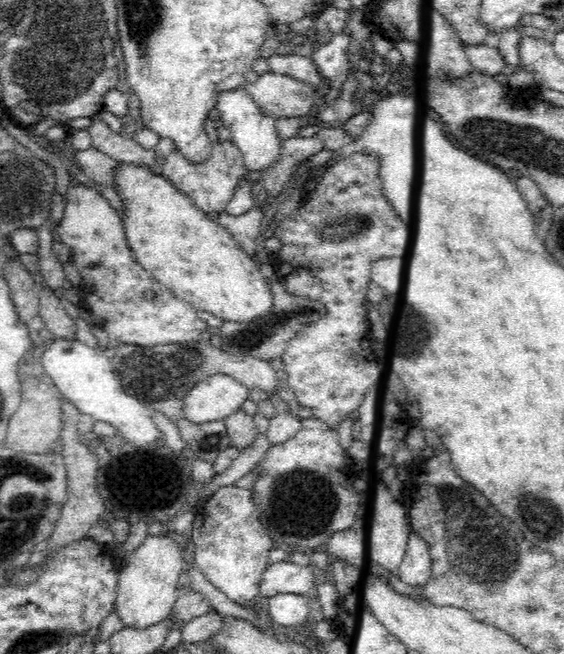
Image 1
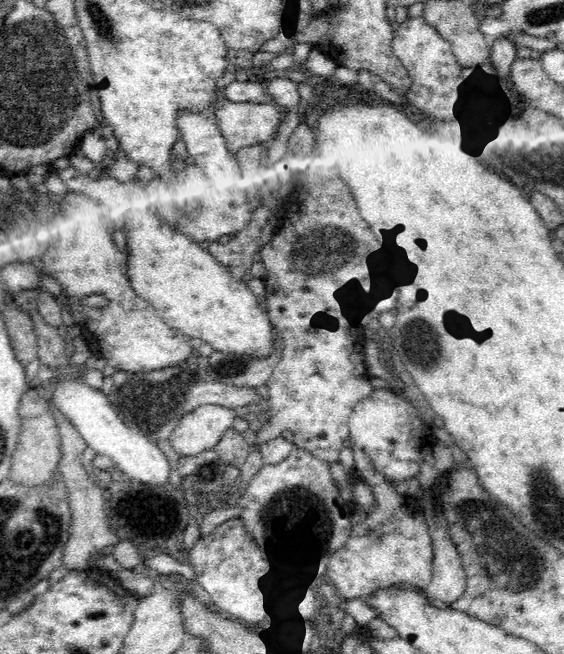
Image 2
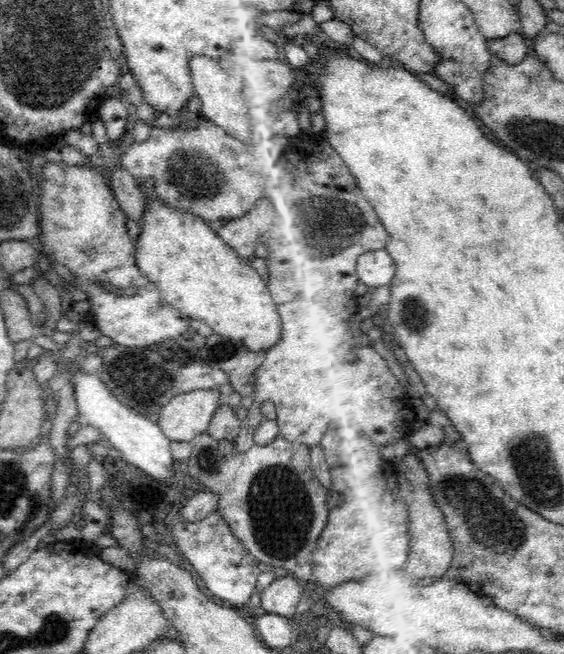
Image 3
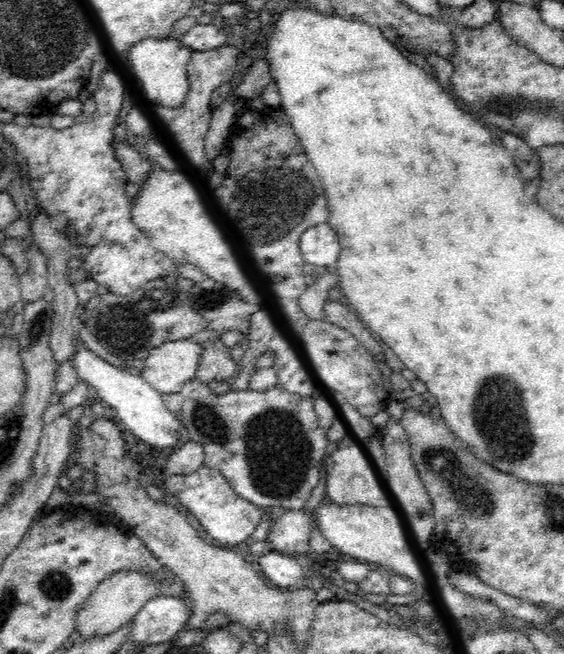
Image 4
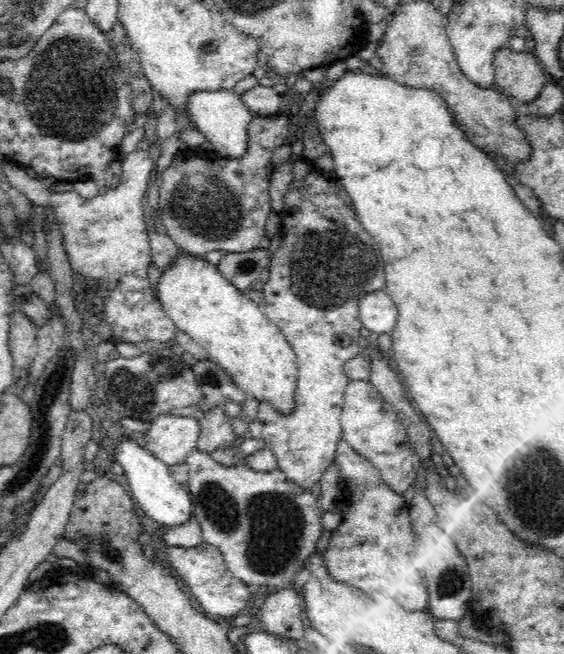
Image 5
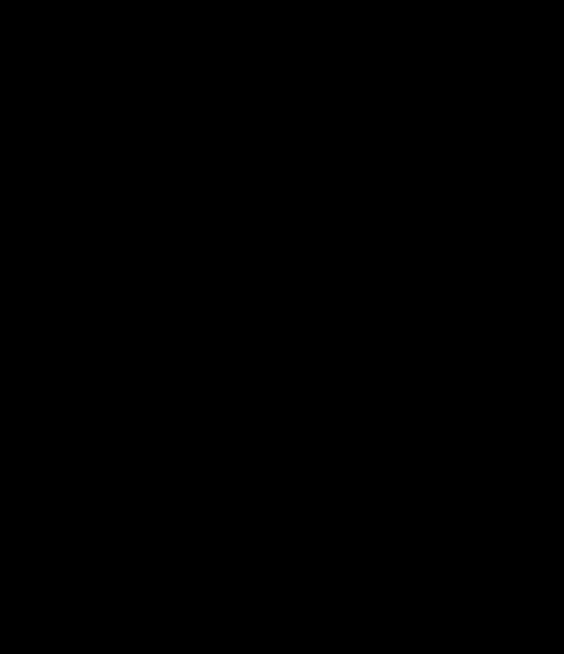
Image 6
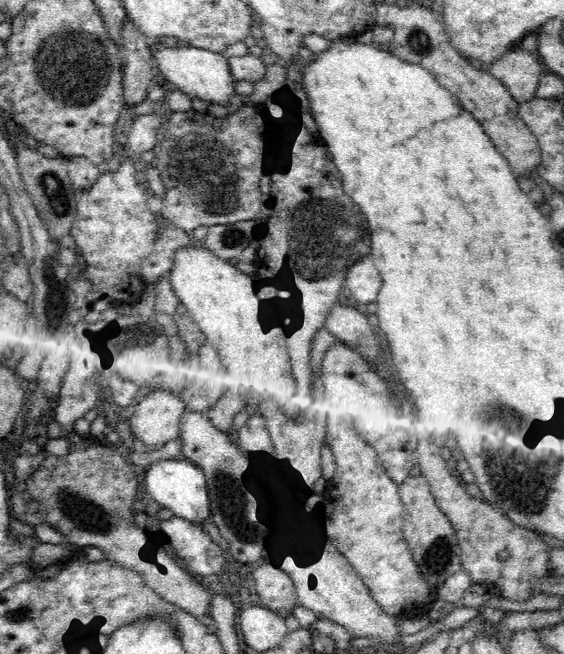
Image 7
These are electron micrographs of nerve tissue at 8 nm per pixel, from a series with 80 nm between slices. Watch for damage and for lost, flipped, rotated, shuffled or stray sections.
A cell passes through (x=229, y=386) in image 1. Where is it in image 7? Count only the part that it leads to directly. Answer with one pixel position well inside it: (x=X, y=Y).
(x=156, y=419)

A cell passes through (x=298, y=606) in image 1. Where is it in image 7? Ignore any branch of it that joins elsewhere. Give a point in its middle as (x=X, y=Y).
(x=262, y=630)

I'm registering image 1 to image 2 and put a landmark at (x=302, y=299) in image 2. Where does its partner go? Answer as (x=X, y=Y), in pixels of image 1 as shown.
(x=312, y=276)

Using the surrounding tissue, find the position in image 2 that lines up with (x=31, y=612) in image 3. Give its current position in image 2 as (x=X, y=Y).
(x=52, y=642)

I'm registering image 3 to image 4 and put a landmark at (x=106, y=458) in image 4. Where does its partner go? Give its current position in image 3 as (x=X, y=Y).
(x=111, y=498)

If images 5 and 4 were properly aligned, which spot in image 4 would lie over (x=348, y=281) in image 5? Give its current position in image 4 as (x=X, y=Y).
(x=285, y=217)

